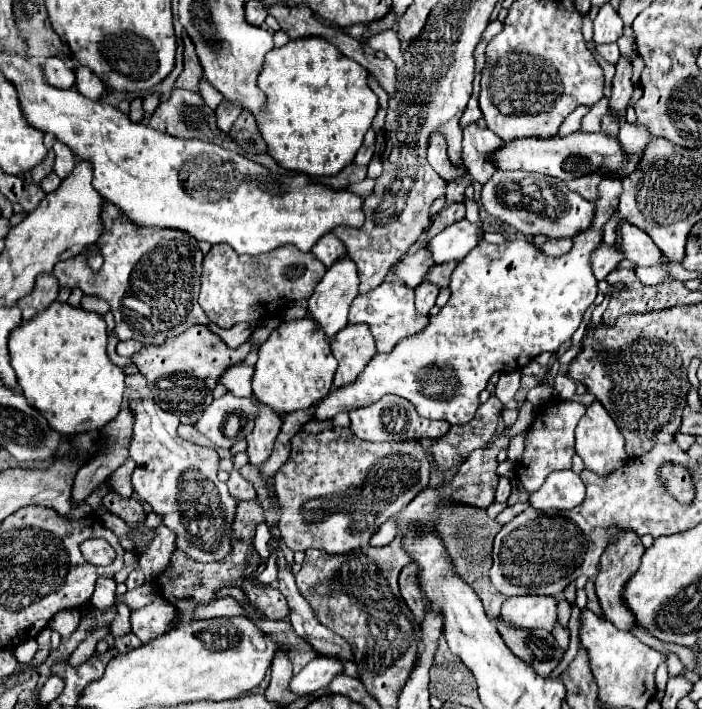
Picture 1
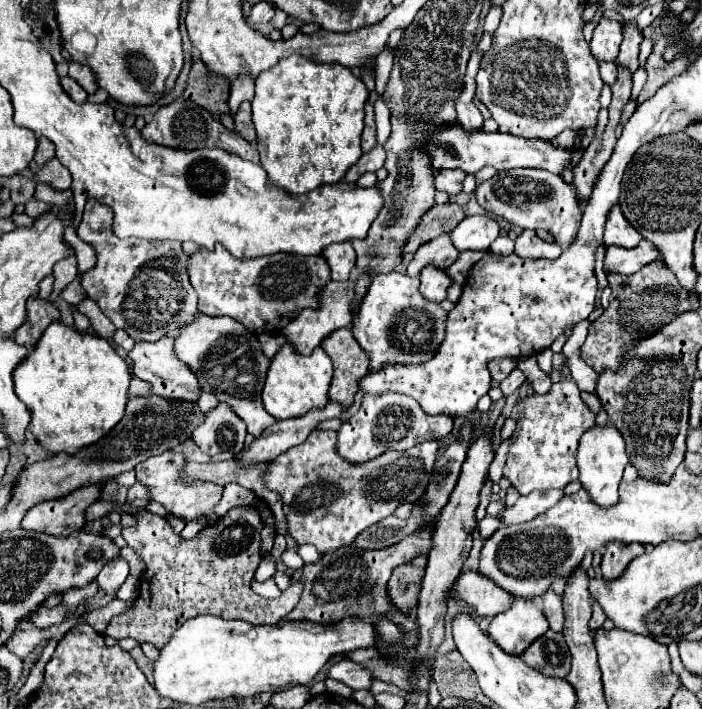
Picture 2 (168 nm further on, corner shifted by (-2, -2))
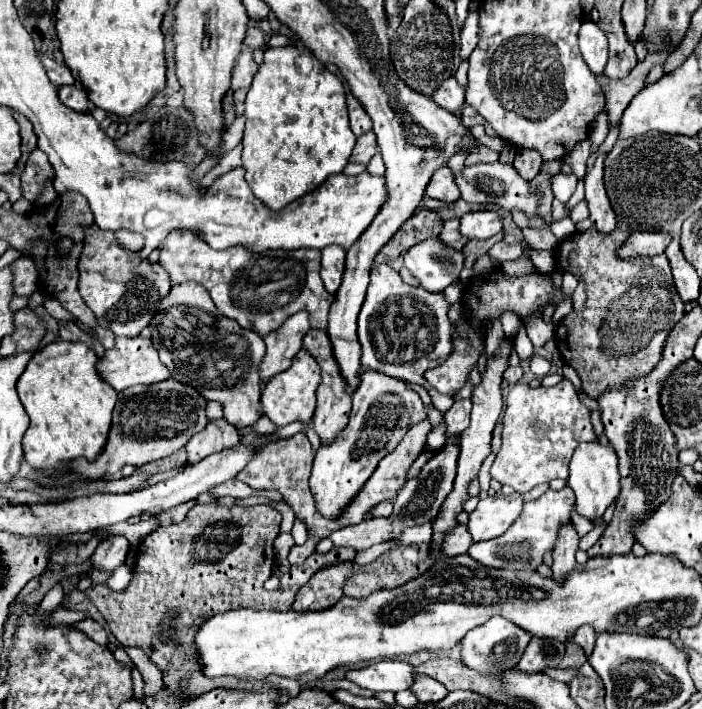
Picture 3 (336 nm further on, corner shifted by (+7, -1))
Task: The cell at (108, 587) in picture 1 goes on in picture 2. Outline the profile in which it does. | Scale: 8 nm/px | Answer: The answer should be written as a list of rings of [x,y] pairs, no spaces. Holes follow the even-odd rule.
[[[119,555],[113,561],[105,563],[105,567],[101,569],[101,573],[97,575],[97,583],[99,583],[99,587],[105,593],[115,593],[123,585],[123,581],[127,579],[127,575],[129,575],[129,565]]]

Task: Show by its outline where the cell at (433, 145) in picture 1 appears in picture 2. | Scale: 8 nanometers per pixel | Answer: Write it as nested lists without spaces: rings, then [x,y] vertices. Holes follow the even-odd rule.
[[[443,169],[439,171],[439,175],[435,175],[435,189],[451,195],[459,195],[463,189],[463,179],[465,173],[463,171],[453,171],[453,169]]]

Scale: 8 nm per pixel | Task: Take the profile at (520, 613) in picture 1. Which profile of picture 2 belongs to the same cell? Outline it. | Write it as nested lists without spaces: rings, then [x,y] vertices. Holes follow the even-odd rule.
[[[517,599],[511,609],[491,619],[487,635],[509,655],[521,655],[549,629],[543,611],[531,599]]]

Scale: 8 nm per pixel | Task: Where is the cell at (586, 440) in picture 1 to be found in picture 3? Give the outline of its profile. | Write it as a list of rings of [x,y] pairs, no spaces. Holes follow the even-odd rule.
[[[582,442],[570,460],[568,486],[576,494],[576,512],[588,520],[602,518],[606,508],[616,500],[620,492],[620,474],[618,474],[618,456],[610,444],[600,442]]]

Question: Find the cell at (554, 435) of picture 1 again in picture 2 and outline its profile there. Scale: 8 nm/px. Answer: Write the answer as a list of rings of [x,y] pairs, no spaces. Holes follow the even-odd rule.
[[[561,379],[557,383],[551,385],[551,389],[545,395],[527,395],[519,401],[519,421],[517,421],[519,429],[517,429],[517,437],[509,449],[507,455],[507,463],[503,467],[503,477],[511,481],[511,485],[521,493],[527,495],[535,489],[545,491],[545,489],[563,489],[567,483],[577,479],[577,465],[575,465],[575,455],[577,455],[577,447],[579,447],[579,439],[581,435],[595,425],[595,413],[585,405],[585,401],[581,399],[579,387],[573,379]]]

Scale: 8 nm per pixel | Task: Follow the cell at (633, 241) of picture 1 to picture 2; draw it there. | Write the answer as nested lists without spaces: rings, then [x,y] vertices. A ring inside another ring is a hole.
[[[615,205],[611,209],[611,215],[607,217],[605,223],[605,235],[603,241],[605,245],[619,245],[619,247],[635,247],[643,237],[639,235],[639,231],[635,231],[627,219],[621,213],[621,207]]]

